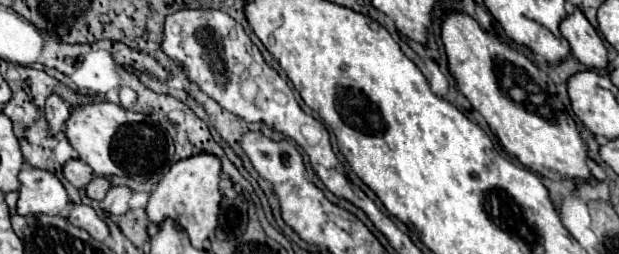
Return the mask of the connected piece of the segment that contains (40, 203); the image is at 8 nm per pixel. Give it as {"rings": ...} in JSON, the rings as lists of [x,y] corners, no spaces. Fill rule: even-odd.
{"rings":[[[26,165],[18,177],[20,177],[20,199],[16,211],[20,215],[64,213],[68,205],[68,195],[62,181],[54,173]]]}

